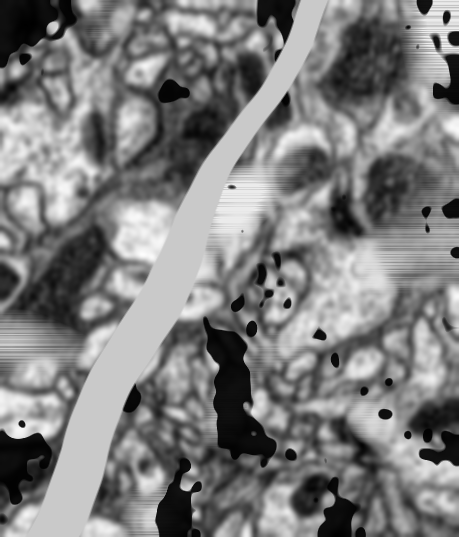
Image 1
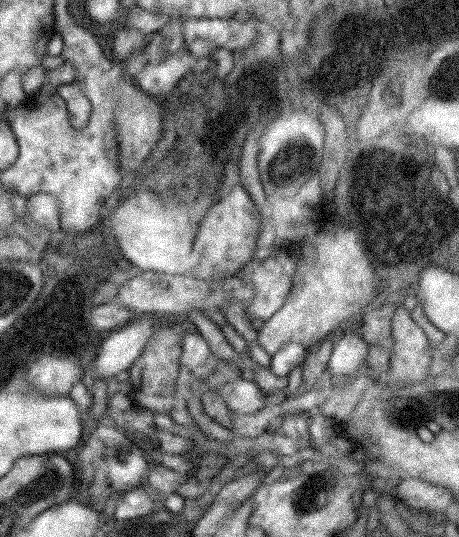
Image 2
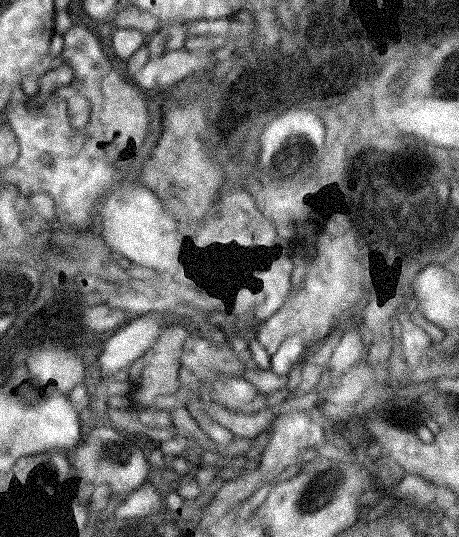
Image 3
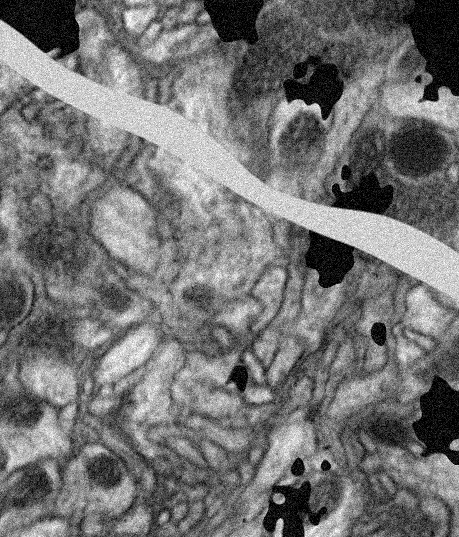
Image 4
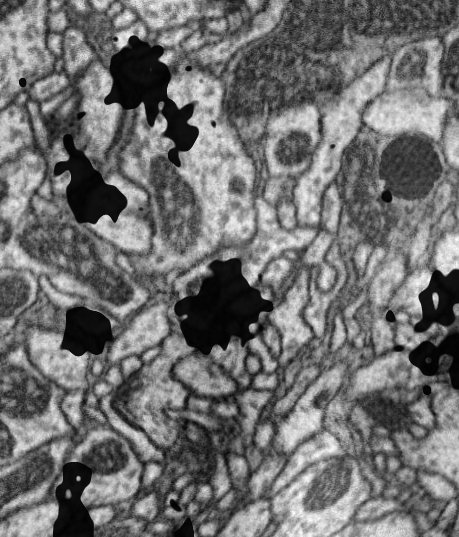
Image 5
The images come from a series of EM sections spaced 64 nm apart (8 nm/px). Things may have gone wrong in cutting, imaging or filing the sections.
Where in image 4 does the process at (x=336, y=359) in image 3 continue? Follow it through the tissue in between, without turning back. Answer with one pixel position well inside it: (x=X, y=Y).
(x=346, y=352)

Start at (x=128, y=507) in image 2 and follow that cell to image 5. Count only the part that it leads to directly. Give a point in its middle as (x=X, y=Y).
(x=147, y=508)

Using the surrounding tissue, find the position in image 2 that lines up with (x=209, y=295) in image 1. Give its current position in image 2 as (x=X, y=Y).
(x=191, y=287)

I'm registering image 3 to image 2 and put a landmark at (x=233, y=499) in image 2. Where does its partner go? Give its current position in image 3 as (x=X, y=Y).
(x=233, y=499)

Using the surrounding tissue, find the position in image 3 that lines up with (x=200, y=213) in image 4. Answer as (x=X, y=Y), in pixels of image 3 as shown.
(x=204, y=204)

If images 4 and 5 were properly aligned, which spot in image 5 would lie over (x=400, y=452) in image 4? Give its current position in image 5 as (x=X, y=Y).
(x=408, y=436)

